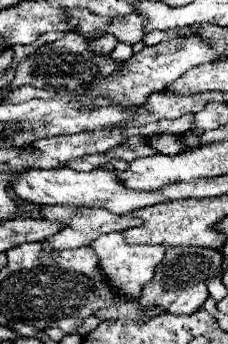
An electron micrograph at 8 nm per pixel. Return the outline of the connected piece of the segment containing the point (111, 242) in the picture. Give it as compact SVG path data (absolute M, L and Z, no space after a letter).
M108 233L96 241L92 241L92 247L100 259L102 271L108 275L112 287L120 287L124 295L140 295L142 287L150 283L150 279L156 273L156 267L162 263L166 245L128 245L122 233Z

